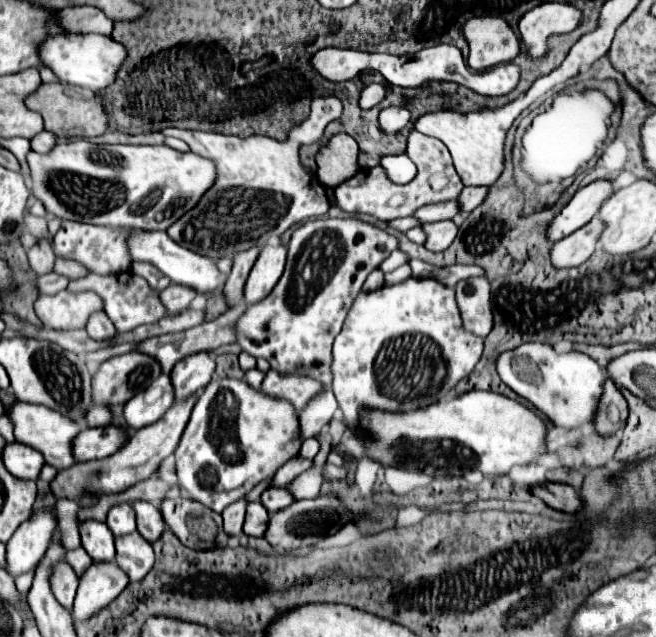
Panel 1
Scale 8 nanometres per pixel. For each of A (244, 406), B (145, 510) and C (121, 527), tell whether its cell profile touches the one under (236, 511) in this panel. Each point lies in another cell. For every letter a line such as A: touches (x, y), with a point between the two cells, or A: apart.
A: touches (231, 503)
B: apart
C: apart

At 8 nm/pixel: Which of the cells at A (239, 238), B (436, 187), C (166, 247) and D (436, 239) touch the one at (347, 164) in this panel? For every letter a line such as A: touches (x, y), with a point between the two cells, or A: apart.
A: touches (320, 182)
B: touches (347, 179)
C: apart
D: apart

